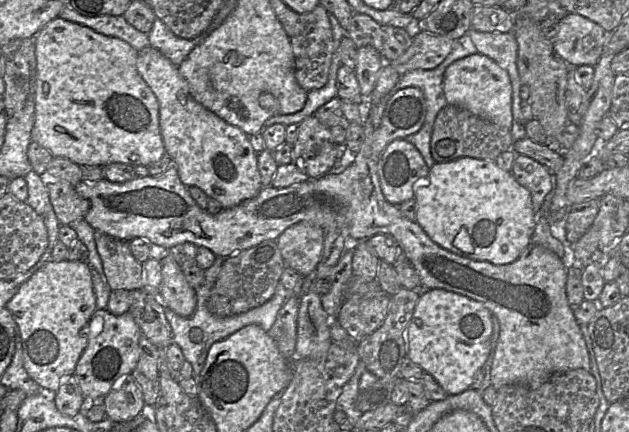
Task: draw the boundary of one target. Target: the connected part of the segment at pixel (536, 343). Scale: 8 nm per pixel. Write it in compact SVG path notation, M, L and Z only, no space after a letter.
M365 120L363 123L364 126L364 141L361 145L360 150L358 153L356 153L354 162L348 166L344 171L342 171L339 174L331 174L327 173L324 176L316 179L308 179L305 182L293 184L286 188L274 188L272 186L263 187L258 194L250 199L244 200L240 204L227 208L227 209L221 209L216 214L210 214L205 209L200 208L195 200L191 197L191 195L188 192L188 187L183 185L179 179L178 172L176 166L171 163L171 165L168 167L168 169L157 176L145 176L145 177L135 177L129 181L123 182L123 183L112 183L110 181L103 179L100 179L96 182L83 182L80 181L75 187L75 191L84 199L87 199L90 202L90 207L87 212L87 214L84 217L84 221L86 221L95 231L101 231L113 238L123 240L123 241L129 241L133 238L144 238L146 241L150 242L153 245L159 246L162 249L169 250L176 246L181 246L184 242L191 242L196 246L204 246L211 250L216 257L220 258L227 258L231 256L233 253L237 253L239 251L248 249L250 247L253 247L259 243L261 243L264 240L276 240L278 236L287 228L292 226L293 224L296 224L301 221L307 221L311 223L312 225L315 225L317 227L320 227L325 232L326 230L340 230L349 241L364 241L368 238L376 235L376 234L384 234L384 235L391 235L395 238L395 240L398 242L398 244L403 249L405 255L407 256L410 264L414 267L415 271L417 272L420 280L421 280L421 286L425 289L444 289L450 292L454 292L463 296L466 296L468 298L471 298L477 302L482 303L490 312L491 314L495 315L499 322L499 337L497 341L497 346L492 362L492 368L491 368L491 386L498 390L504 385L508 384L523 384L530 389L537 389L542 384L547 382L550 377L554 373L560 373L565 372L569 370L575 370L575 369L584 369L586 371L590 371L590 358L589 353L586 347L585 340L583 338L583 335L580 330L579 323L577 322L574 314L573 314L573 308L570 306L567 300L566 296L566 282L568 277L568 268L565 266L563 261L559 258L559 256L553 252L552 250L537 244L528 245L527 248L524 249L524 251L521 253L521 255L513 262L509 264L502 264L502 265L496 265L492 264L487 261L478 261L473 260L469 258L464 258L462 256L459 256L457 254L452 253L451 251L442 248L435 242L433 242L430 237L426 234L426 232L420 227L420 225L414 220L411 221L408 218L406 218L400 211L398 206L392 205L389 203L381 190L379 177L378 177L378 159L374 153L373 153L373 133L374 133L374 127L370 123L369 120Z

